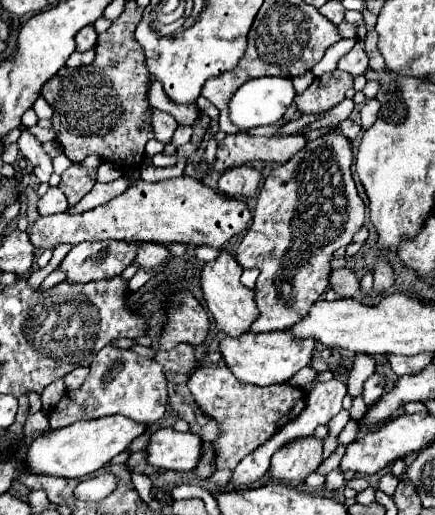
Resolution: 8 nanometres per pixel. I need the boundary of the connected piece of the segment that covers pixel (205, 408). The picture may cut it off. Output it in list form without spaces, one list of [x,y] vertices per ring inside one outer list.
[[[225,361],[201,365],[191,375],[189,389],[201,411],[217,419],[221,425],[221,435],[213,443],[217,453],[217,469],[235,469],[235,465],[245,455],[263,445],[275,431],[279,431],[285,423],[295,419],[305,407],[305,393],[301,389],[289,385],[259,387],[237,381],[233,373],[227,369]]]

